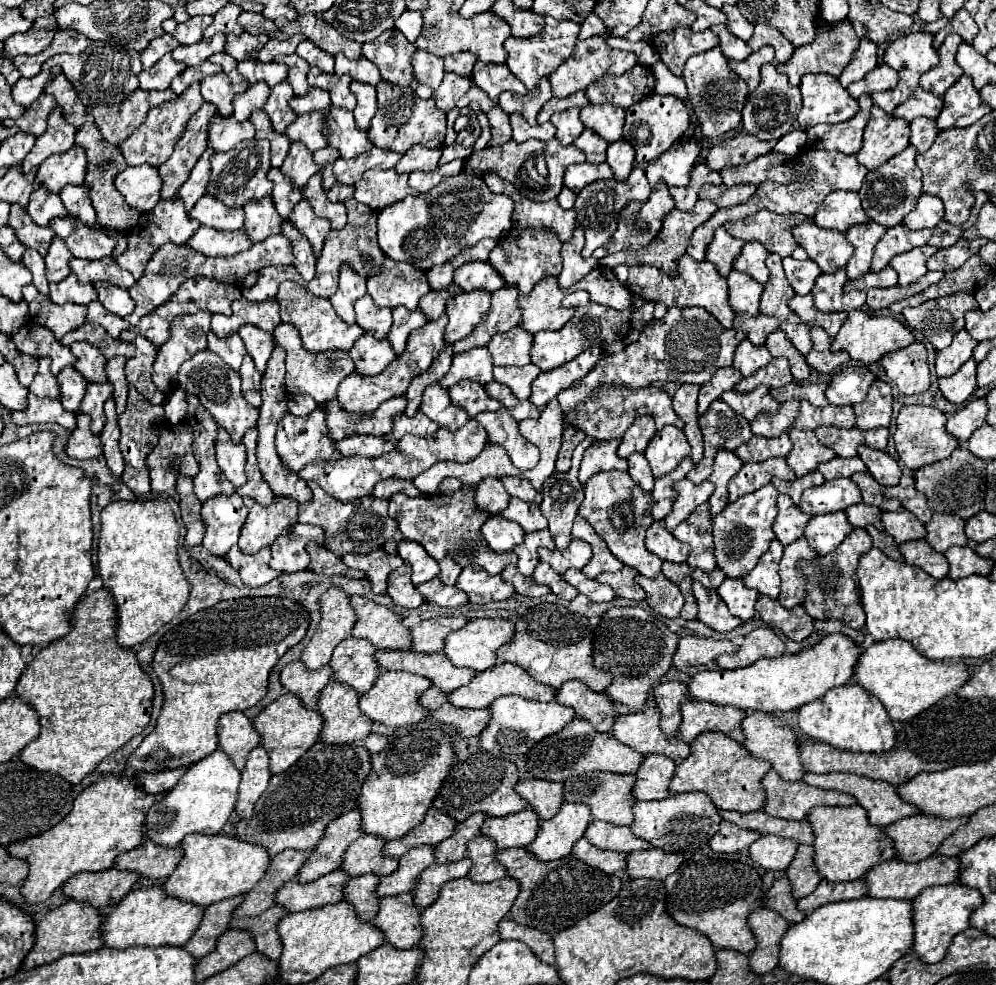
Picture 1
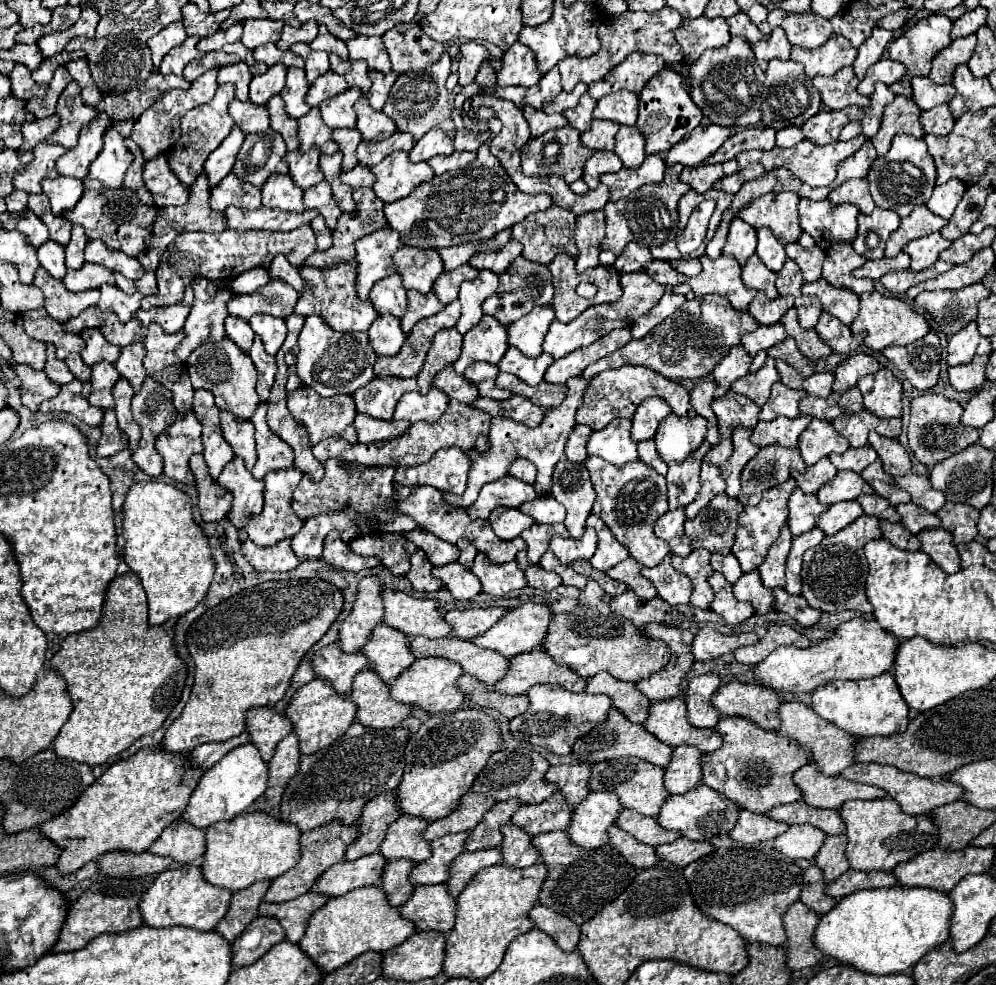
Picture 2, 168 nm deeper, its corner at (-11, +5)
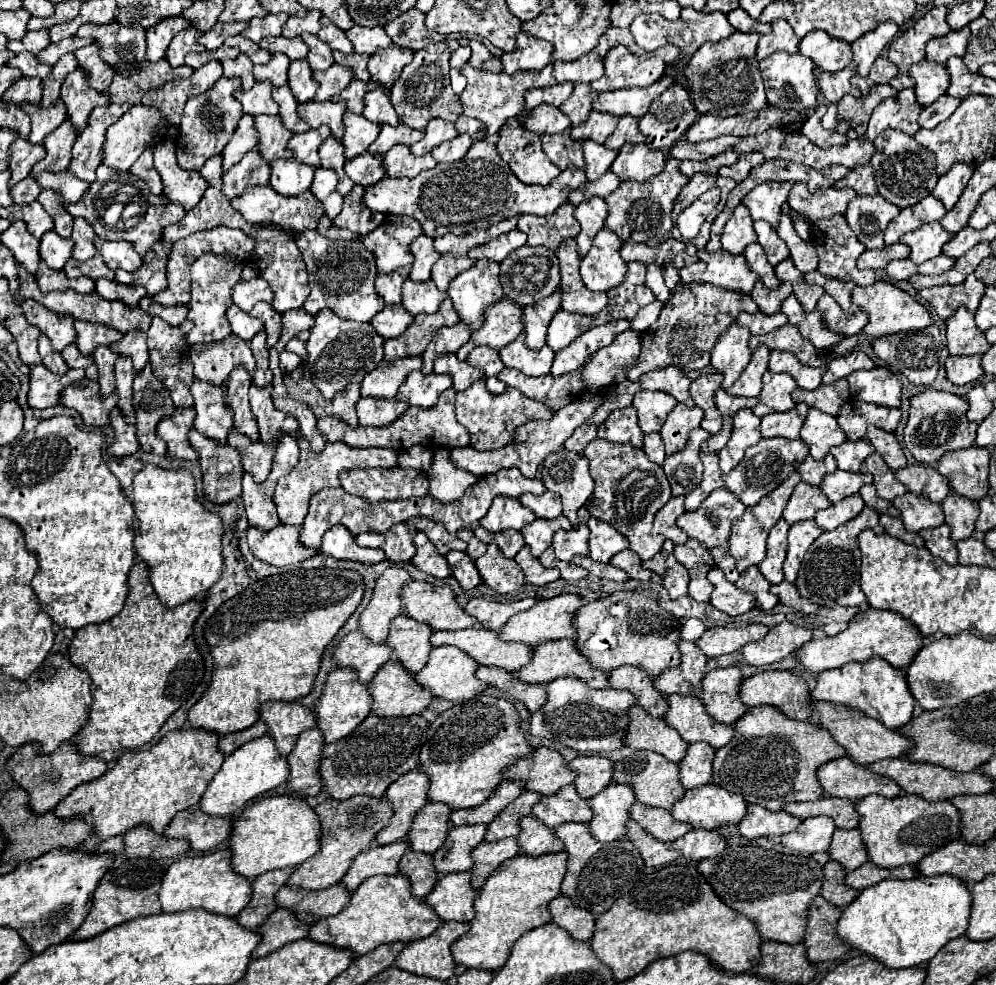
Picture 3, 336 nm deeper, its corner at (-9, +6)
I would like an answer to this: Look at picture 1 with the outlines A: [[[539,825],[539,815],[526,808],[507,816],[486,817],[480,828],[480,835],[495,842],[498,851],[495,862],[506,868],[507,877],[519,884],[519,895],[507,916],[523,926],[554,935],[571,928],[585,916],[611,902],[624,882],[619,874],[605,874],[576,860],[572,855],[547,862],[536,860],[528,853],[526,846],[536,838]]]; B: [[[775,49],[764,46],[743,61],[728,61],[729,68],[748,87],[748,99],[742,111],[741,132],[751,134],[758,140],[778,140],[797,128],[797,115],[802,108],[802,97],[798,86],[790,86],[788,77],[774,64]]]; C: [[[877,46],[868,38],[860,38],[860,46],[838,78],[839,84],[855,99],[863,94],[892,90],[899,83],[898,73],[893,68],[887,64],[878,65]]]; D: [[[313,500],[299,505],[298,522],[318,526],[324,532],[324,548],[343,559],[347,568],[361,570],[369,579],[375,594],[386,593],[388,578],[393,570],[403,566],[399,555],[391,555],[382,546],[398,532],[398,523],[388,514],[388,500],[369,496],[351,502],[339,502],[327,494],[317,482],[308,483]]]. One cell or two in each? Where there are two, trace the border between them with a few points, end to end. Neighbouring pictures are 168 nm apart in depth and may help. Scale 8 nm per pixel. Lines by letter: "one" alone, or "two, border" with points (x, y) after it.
A: two, border (525, 848), (515, 846), (498, 851)
B: two, border (773, 63), (766, 62), (759, 69), (759, 81), (755, 89), (748, 94)
C: two, border (878, 65), (863, 77), (853, 81), (847, 88)
D: two, border (381, 548), (379, 547), (364, 554), (345, 553), (341, 557)

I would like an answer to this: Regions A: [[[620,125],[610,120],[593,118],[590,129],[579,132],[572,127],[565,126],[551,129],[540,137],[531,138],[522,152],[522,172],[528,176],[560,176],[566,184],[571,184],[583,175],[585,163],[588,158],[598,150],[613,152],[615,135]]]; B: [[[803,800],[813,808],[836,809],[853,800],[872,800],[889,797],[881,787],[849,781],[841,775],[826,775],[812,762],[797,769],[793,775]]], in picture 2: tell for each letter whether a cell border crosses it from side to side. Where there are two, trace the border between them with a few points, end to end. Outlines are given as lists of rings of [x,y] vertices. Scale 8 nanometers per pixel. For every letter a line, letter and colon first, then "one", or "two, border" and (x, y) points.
A: two, border (580, 132), (579, 140), (595, 151)
B: one

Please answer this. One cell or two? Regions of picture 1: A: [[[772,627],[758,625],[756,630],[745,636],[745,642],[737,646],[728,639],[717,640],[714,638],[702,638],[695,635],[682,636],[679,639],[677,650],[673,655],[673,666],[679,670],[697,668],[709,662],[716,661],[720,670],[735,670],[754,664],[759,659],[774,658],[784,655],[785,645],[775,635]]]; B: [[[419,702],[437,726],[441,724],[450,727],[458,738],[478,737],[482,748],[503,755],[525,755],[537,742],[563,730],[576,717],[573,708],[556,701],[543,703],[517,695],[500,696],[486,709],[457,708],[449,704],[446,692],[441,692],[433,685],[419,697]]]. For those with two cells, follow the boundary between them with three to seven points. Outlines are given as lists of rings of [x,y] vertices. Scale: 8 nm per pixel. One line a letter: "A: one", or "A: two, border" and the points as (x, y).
A: two, border (739, 646), (732, 653), (720, 654), (716, 660)
B: two, border (485, 709), (489, 712), (488, 722), (478, 736)

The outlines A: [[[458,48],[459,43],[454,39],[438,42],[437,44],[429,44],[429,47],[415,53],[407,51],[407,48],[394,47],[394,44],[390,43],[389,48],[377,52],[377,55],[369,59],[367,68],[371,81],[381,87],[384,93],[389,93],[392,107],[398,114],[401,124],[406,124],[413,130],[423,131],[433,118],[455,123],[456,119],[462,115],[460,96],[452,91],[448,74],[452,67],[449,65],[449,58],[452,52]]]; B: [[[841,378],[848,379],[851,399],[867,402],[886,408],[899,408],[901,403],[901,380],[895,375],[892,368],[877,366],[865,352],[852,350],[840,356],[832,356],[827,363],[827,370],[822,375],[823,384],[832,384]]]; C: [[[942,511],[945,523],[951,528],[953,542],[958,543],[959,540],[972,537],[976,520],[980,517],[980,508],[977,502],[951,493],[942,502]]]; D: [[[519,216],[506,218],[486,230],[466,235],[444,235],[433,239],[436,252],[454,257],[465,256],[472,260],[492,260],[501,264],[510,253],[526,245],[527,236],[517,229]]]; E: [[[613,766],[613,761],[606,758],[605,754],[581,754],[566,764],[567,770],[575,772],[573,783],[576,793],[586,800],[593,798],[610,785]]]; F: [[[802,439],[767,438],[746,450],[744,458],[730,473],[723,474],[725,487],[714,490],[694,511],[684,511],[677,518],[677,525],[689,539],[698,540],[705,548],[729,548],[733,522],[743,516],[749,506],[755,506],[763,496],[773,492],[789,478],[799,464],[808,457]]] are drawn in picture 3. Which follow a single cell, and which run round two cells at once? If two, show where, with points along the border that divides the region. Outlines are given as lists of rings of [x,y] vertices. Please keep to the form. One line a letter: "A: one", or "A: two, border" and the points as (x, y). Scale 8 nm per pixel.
A: two, border (414, 53), (412, 58), (401, 69), (389, 92)
B: two, border (876, 366), (870, 369), (857, 369), (848, 378)
C: one
D: two, border (516, 229), (511, 229), (501, 233), (491, 241), (481, 243), (470, 249), (467, 254)
E: one
F: two, border (725, 487), (736, 496), (747, 506)

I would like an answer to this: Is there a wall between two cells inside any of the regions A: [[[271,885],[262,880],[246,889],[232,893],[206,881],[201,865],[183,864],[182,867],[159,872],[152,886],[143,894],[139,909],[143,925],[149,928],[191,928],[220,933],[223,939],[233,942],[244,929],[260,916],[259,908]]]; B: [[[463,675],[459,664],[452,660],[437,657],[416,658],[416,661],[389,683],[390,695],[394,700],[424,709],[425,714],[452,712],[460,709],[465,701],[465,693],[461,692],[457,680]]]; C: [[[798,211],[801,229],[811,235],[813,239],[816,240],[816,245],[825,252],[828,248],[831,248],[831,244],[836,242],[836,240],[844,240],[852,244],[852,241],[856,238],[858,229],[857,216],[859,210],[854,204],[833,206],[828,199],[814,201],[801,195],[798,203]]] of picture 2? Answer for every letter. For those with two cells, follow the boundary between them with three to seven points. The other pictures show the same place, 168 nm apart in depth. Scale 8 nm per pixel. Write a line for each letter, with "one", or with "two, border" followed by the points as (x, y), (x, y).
A: two, border (233, 893), (228, 909), (214, 927), (215, 929)
B: one
C: one

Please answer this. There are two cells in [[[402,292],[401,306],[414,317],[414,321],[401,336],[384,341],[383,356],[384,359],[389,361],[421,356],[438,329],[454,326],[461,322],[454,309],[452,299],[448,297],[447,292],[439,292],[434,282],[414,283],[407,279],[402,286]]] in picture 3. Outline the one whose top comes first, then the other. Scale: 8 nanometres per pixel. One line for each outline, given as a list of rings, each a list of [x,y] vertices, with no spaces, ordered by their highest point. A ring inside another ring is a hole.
[[[407,279],[402,286],[402,292],[401,306],[413,317],[438,311],[442,302],[448,298],[447,292],[439,292],[432,281],[414,283]]]
[[[446,298],[440,309],[432,314],[415,316],[414,321],[401,336],[384,341],[383,356],[386,360],[398,360],[421,356],[438,329],[461,322],[452,299]]]

